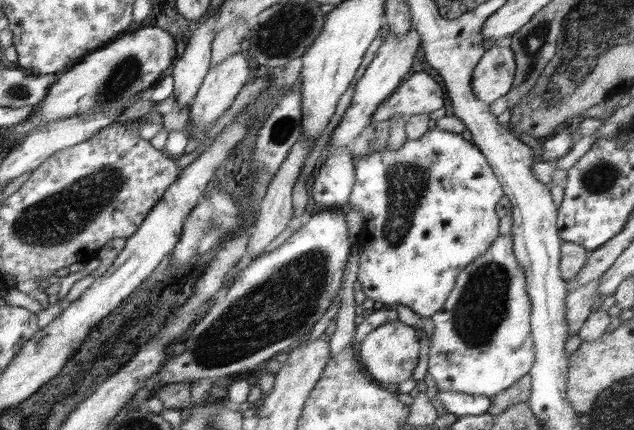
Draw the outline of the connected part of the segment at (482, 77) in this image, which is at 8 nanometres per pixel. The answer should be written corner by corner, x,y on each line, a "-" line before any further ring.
490,45
473,70
471,78
473,95
483,103
497,101
513,86
517,70
514,49

